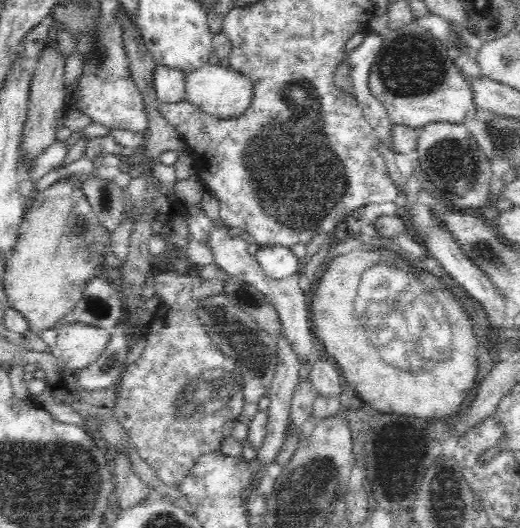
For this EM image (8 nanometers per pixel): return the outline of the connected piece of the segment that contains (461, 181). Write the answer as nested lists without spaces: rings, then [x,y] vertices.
[[[429,123],[421,129],[416,150],[422,171],[453,207],[466,209],[488,204],[492,168],[489,152],[482,151],[466,123]]]

